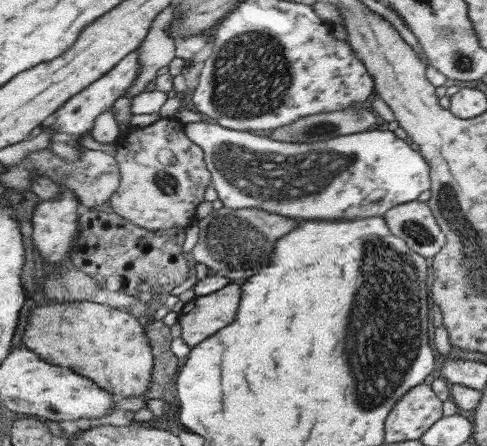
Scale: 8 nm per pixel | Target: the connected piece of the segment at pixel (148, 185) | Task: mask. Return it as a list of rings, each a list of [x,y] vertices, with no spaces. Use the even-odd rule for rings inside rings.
[[[165,117],[144,128],[130,127],[117,145],[116,160],[120,167],[120,188],[111,197],[113,209],[125,220],[153,232],[189,226],[197,215],[197,205],[205,201],[205,191],[211,185],[212,173],[205,161],[204,149],[187,134],[185,124]]]

